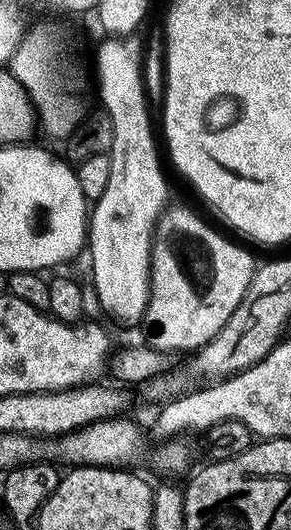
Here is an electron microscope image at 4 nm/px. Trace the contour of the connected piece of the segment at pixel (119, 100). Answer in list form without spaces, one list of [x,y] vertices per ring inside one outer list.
[[[127,91],[125,97],[97,97],[111,125],[111,168],[105,193],[89,211],[91,283],[107,315],[119,323],[142,324],[151,297],[151,243],[155,225],[168,206],[167,179],[155,148],[157,131],[151,128],[147,108],[149,91]]]

